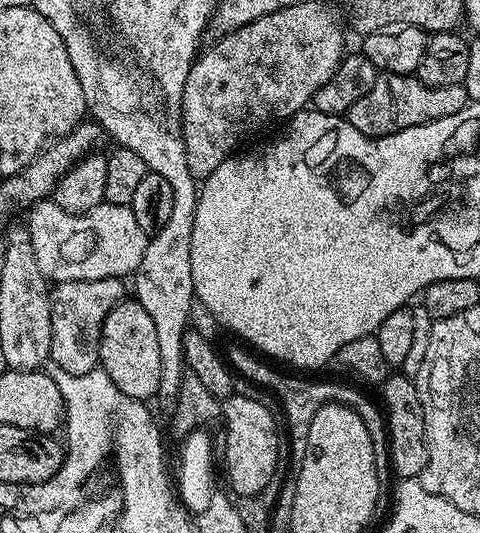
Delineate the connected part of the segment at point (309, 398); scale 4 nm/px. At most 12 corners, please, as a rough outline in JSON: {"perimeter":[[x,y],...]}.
{"perimeter":[[239,343],[226,362],[281,400],[287,449],[303,457],[321,405],[350,405],[391,469],[385,418],[352,384],[280,373]]}

